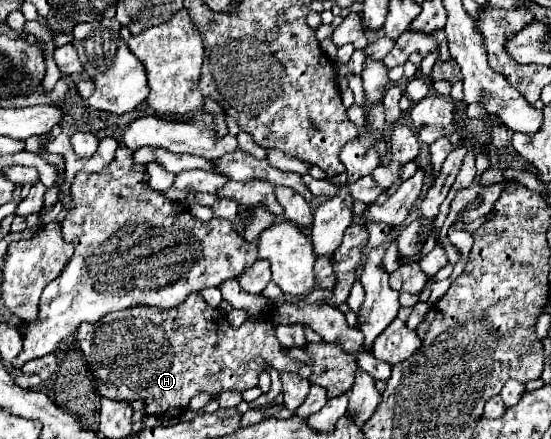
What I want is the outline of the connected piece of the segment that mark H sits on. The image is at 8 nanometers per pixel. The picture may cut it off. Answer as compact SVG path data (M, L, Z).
M200 292L188 294L180 306L170 310L134 306L116 314L108 314L96 324L82 324L78 328L76 344L88 360L100 396L128 402L140 398L146 402L146 414L158 418L166 418L166 414L178 416L188 408L192 396L200 390L214 396L222 394L224 390L244 392L258 386L258 374L268 366L276 368L280 374L298 372L302 366L300 360L292 360L290 354L282 348L274 334L274 328L268 322L248 320L240 328L232 328L226 314L222 314L218 308L208 306Z

